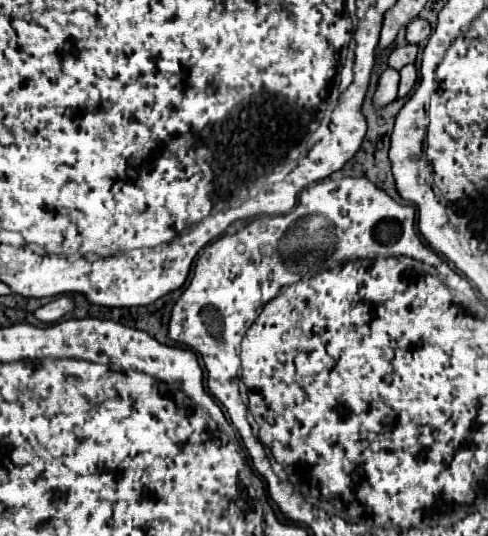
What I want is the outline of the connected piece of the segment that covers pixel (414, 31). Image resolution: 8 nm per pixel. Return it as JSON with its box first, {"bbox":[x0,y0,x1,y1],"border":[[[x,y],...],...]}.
{"bbox":[406,18,430,44],"border":[[[414,18],[406,28],[406,40],[408,44],[420,44],[430,34],[430,24],[424,18]]]}

